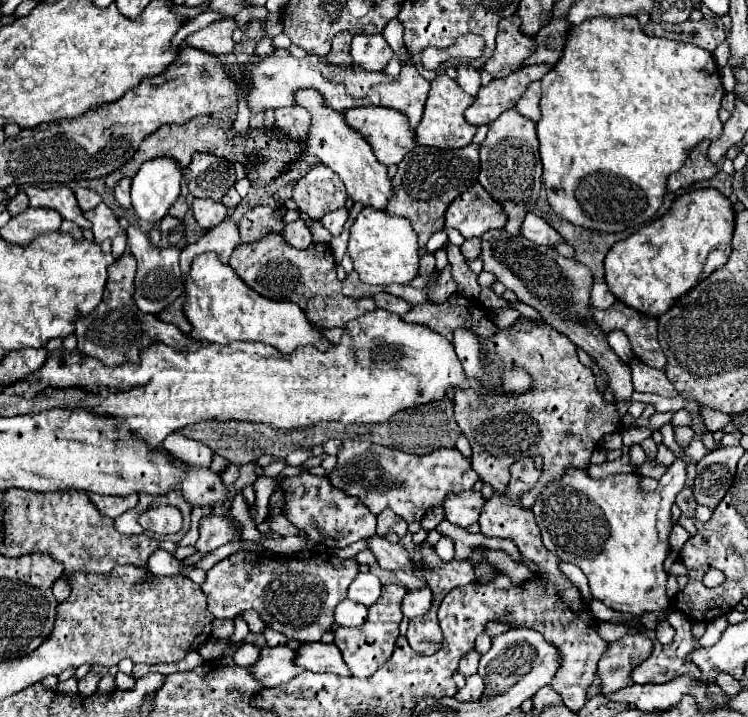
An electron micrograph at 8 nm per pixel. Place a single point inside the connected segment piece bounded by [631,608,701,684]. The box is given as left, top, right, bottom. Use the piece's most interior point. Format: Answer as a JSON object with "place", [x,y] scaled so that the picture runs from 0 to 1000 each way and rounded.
{"place":[889,923]}

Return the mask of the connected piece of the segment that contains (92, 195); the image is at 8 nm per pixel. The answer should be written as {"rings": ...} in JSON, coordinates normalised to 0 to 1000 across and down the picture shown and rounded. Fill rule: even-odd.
{"rings":[[[103,262],[103,265],[100,265],[100,273],[103,273],[106,290],[108,290],[111,296],[127,290],[127,287],[135,282],[135,273],[132,273],[130,268],[124,268],[124,265],[116,265],[116,262]]]}

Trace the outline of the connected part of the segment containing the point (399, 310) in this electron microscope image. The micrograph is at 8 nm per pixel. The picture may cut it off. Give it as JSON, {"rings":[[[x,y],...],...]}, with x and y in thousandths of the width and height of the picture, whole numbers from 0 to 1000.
{"rings":[[[504,407],[504,410],[499,413],[499,418],[501,418],[504,430],[528,435],[528,438],[533,438],[533,441],[541,441],[541,435],[549,432],[549,424],[547,424],[544,418],[531,416],[531,413],[525,413],[525,410],[517,410],[517,407]]]}

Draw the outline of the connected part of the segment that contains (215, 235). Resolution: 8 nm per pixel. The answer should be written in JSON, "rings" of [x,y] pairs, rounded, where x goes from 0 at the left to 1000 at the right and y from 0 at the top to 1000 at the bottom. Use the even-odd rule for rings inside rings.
{"rings":[[[295,310],[293,315],[282,318],[274,329],[269,329],[261,340],[250,340],[242,351],[242,382],[245,382],[245,391],[250,388],[253,382],[253,374],[255,374],[255,365],[261,357],[271,354],[271,351],[287,351],[293,357],[293,363],[298,368],[303,368],[311,346],[320,340],[320,321],[317,321],[317,312],[314,310]]]}

